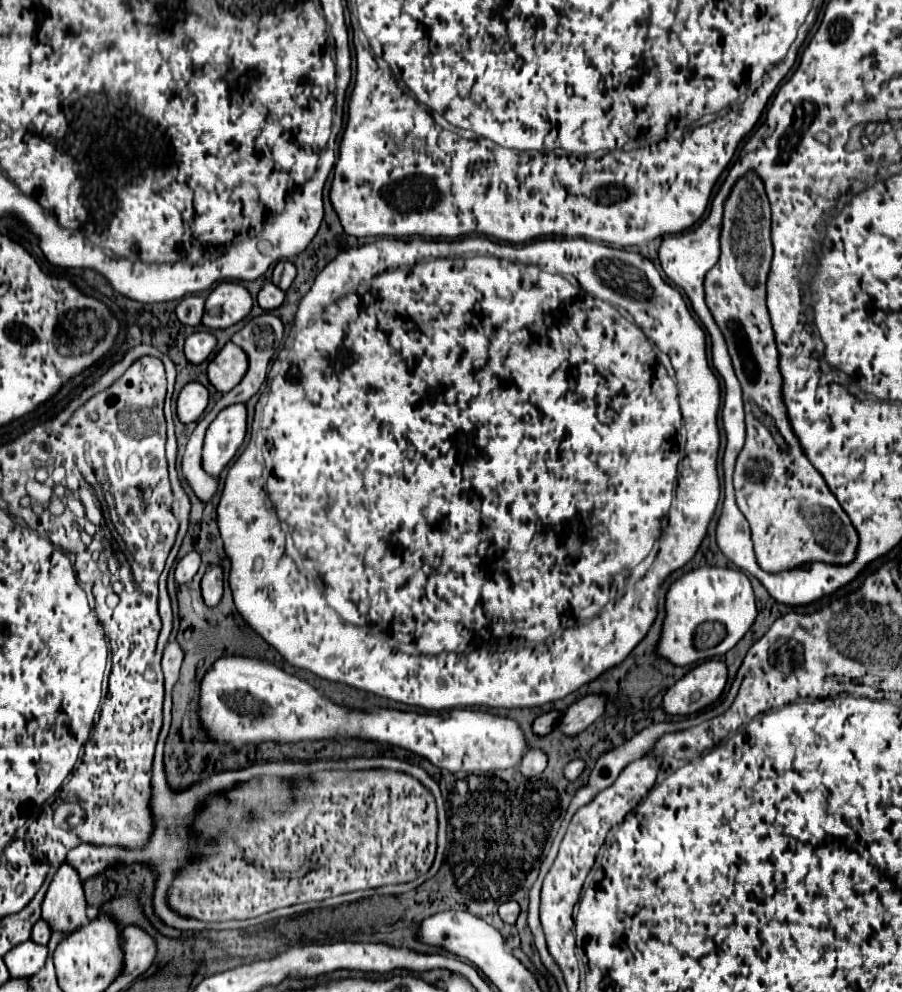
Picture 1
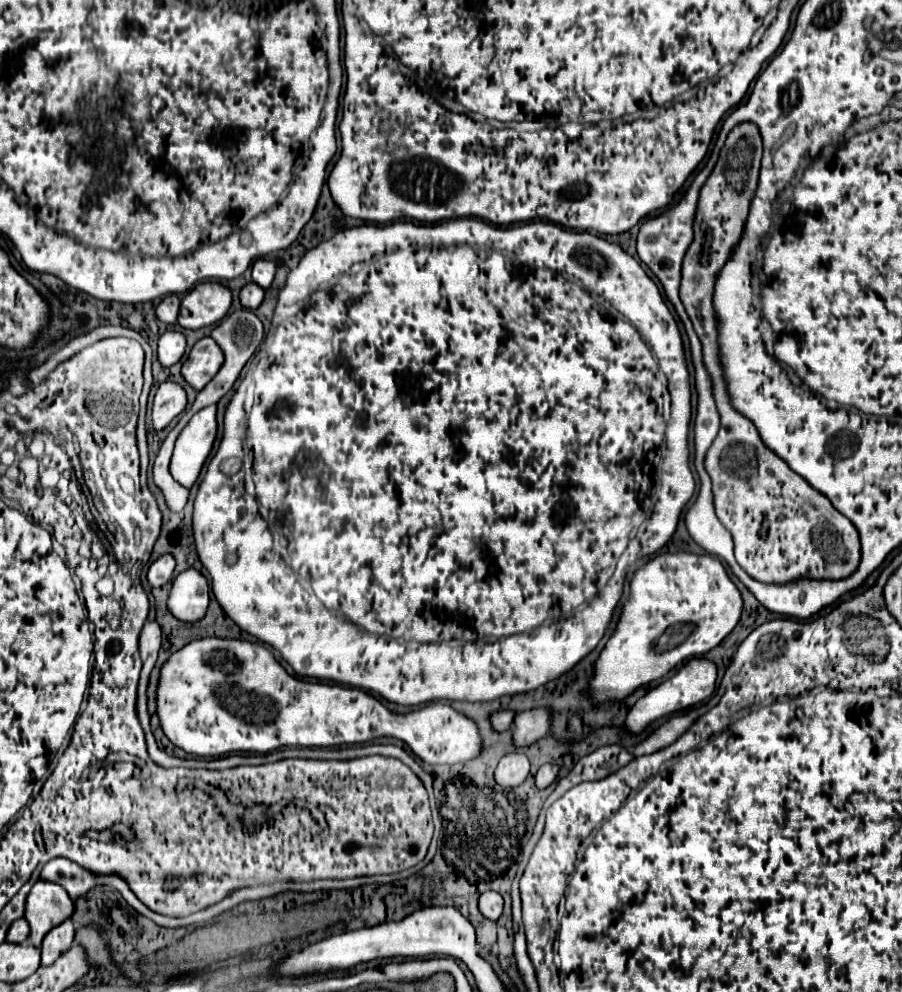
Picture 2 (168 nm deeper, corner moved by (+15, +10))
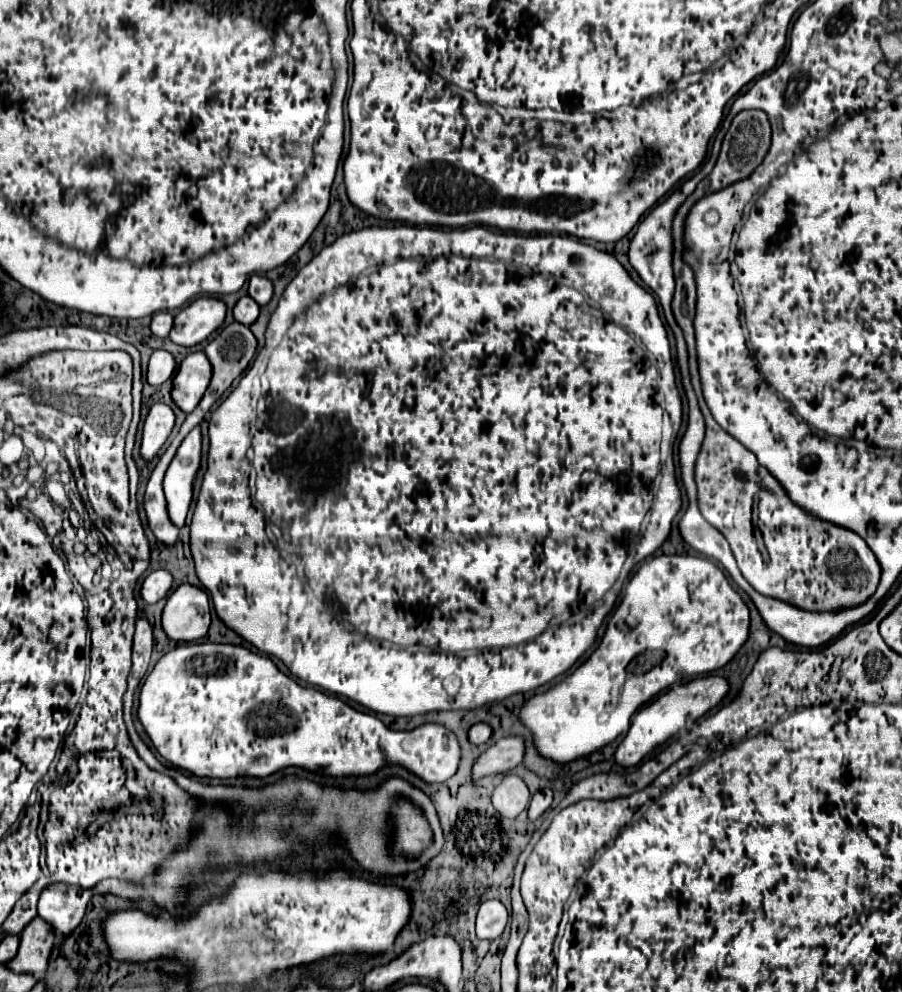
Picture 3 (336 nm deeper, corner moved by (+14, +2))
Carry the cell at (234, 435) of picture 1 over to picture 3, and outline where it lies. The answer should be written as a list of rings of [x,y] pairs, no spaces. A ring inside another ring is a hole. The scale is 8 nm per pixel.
[[[197,425],[183,439],[163,479],[169,517],[173,517],[173,523],[177,527],[183,527],[185,523],[185,515],[193,499],[193,483],[199,469],[201,469],[201,427]]]

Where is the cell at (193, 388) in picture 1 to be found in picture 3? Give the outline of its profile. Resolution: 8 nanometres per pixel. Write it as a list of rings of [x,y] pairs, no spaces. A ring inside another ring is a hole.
[[[155,403],[145,419],[143,427],[143,441],[141,441],[141,455],[149,461],[167,441],[171,429],[175,425],[175,413],[165,403]]]

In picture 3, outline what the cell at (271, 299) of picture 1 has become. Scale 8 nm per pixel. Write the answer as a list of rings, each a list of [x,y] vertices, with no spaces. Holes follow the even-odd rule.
[[[245,295],[237,301],[237,305],[233,309],[233,315],[235,315],[235,321],[239,321],[243,325],[251,325],[259,315],[259,305],[249,295]]]

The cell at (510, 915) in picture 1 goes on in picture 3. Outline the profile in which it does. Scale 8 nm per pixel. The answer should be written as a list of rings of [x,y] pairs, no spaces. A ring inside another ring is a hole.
[[[497,899],[483,901],[477,913],[477,937],[489,941],[497,939],[507,925],[507,917],[509,917],[507,909],[501,901]]]

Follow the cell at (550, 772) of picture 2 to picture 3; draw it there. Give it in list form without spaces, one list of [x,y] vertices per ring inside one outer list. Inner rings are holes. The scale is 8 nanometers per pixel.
[[[543,789],[543,791],[535,793],[533,799],[531,799],[531,805],[529,805],[529,819],[541,817],[551,807],[551,801],[553,801],[553,791],[551,789]]]

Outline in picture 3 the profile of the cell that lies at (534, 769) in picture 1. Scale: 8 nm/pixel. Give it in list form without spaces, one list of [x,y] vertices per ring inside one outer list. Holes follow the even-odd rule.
[[[515,773],[505,775],[493,791],[493,805],[501,817],[517,817],[529,805],[529,799],[527,783]]]

